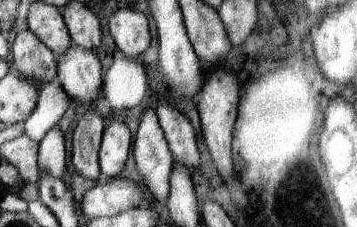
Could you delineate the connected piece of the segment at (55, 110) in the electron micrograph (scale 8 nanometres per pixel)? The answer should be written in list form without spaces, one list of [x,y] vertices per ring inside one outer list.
[[[58,79],[40,87],[37,107],[21,125],[24,133],[29,135],[32,141],[40,143],[46,132],[62,119],[70,105],[70,99]]]

